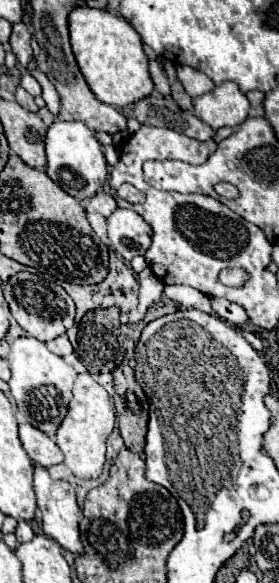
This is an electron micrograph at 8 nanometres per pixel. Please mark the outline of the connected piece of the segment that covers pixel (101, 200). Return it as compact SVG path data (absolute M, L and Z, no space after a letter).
M104 191L96 193L96 197L92 197L86 207L87 213L100 213L104 217L110 217L112 211L116 209L116 201L112 195L106 195Z

